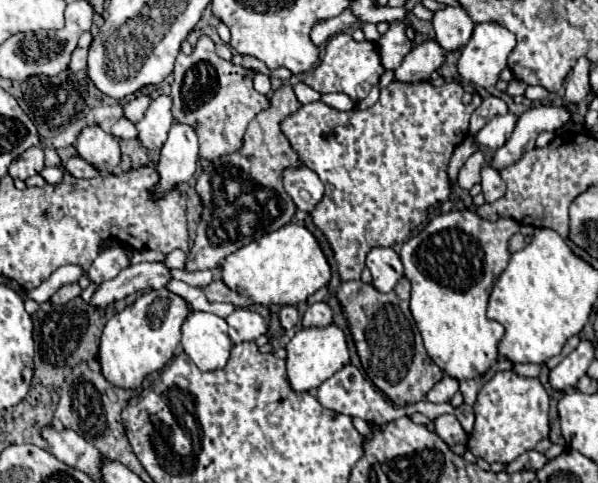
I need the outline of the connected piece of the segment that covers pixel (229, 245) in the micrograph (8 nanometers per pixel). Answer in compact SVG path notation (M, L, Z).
M285 83L283 87L273 91L269 107L249 123L245 133L245 145L233 155L211 161L203 169L201 177L197 179L197 191L203 199L203 215L197 227L195 243L187 253L187 271L215 269L223 263L227 255L231 255L239 247L271 231L277 231L293 219L297 209L293 199L283 189L281 173L287 167L301 165L301 161L283 137L279 123L291 113L295 113L299 107L301 103L297 101L293 87Z

